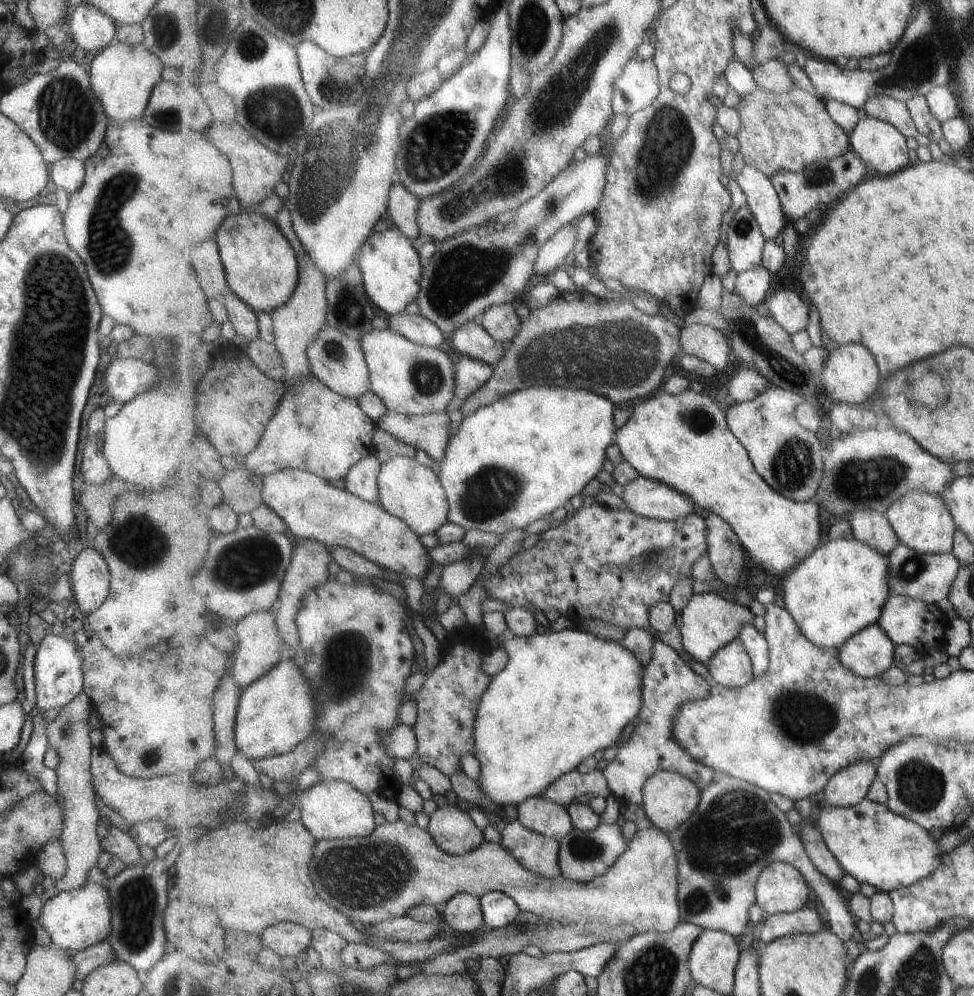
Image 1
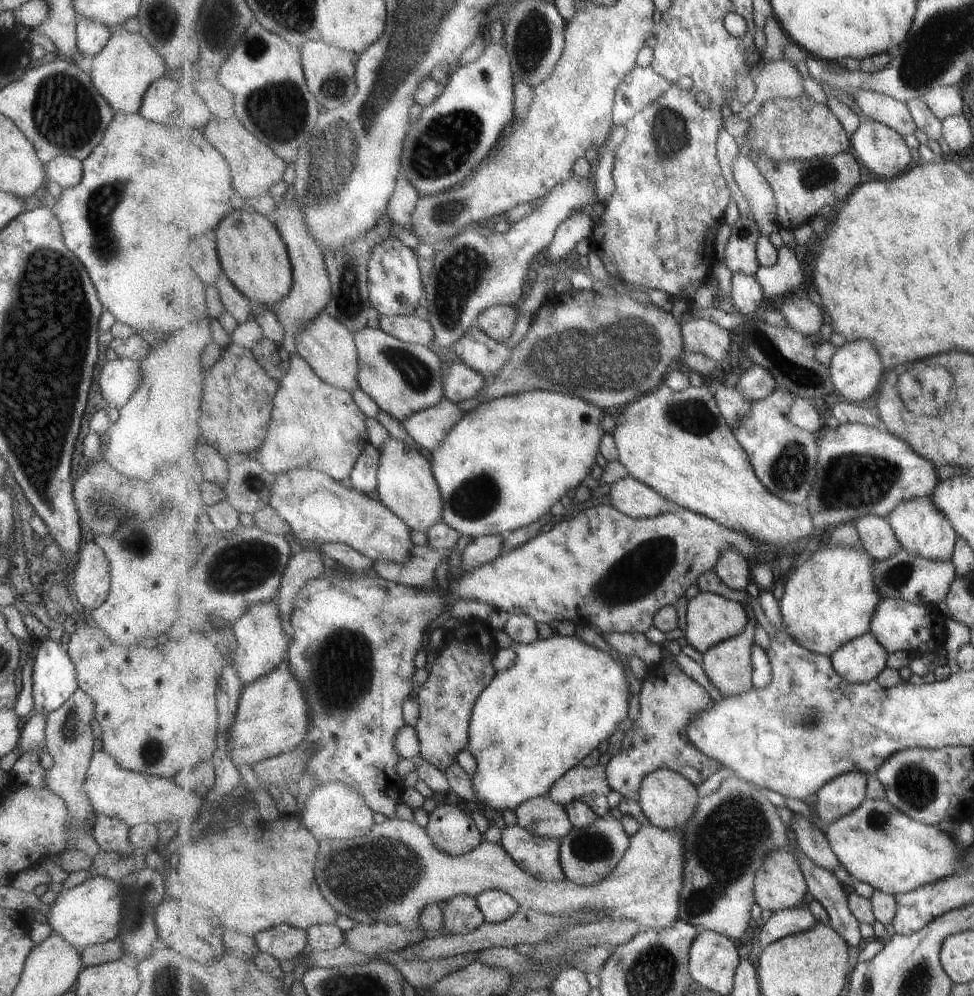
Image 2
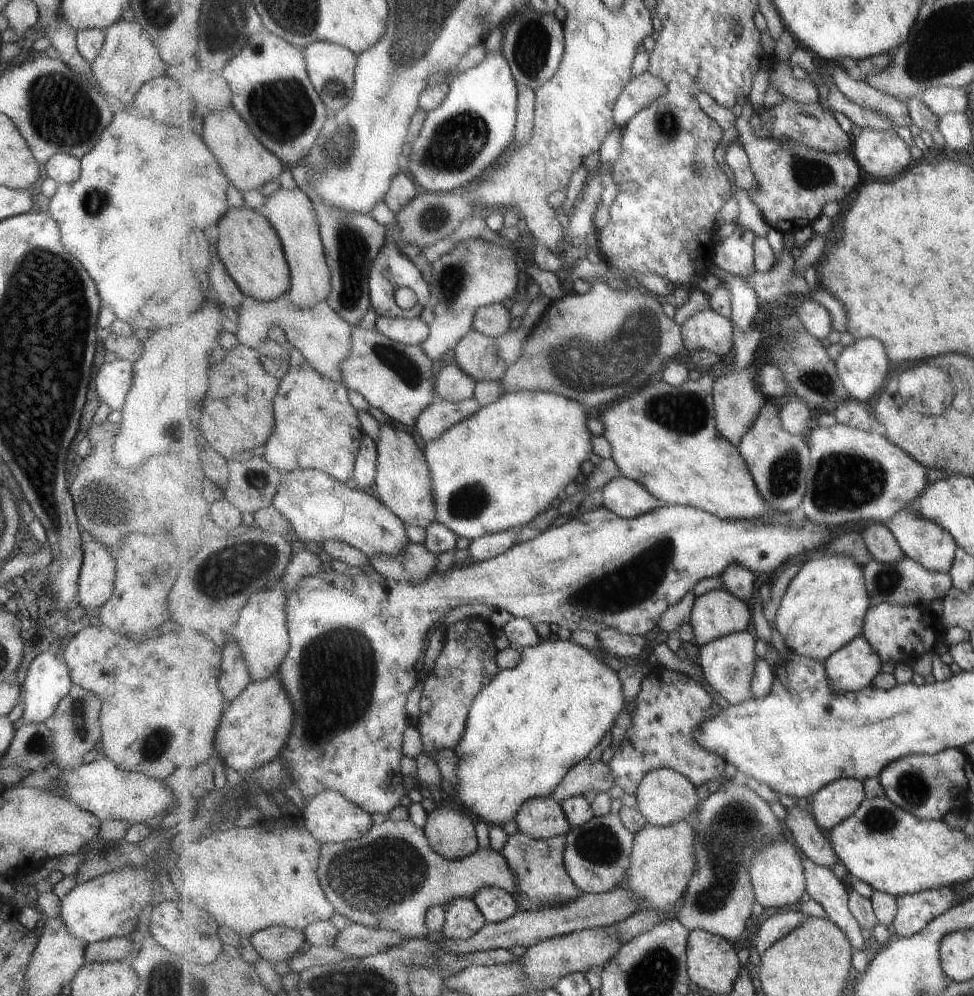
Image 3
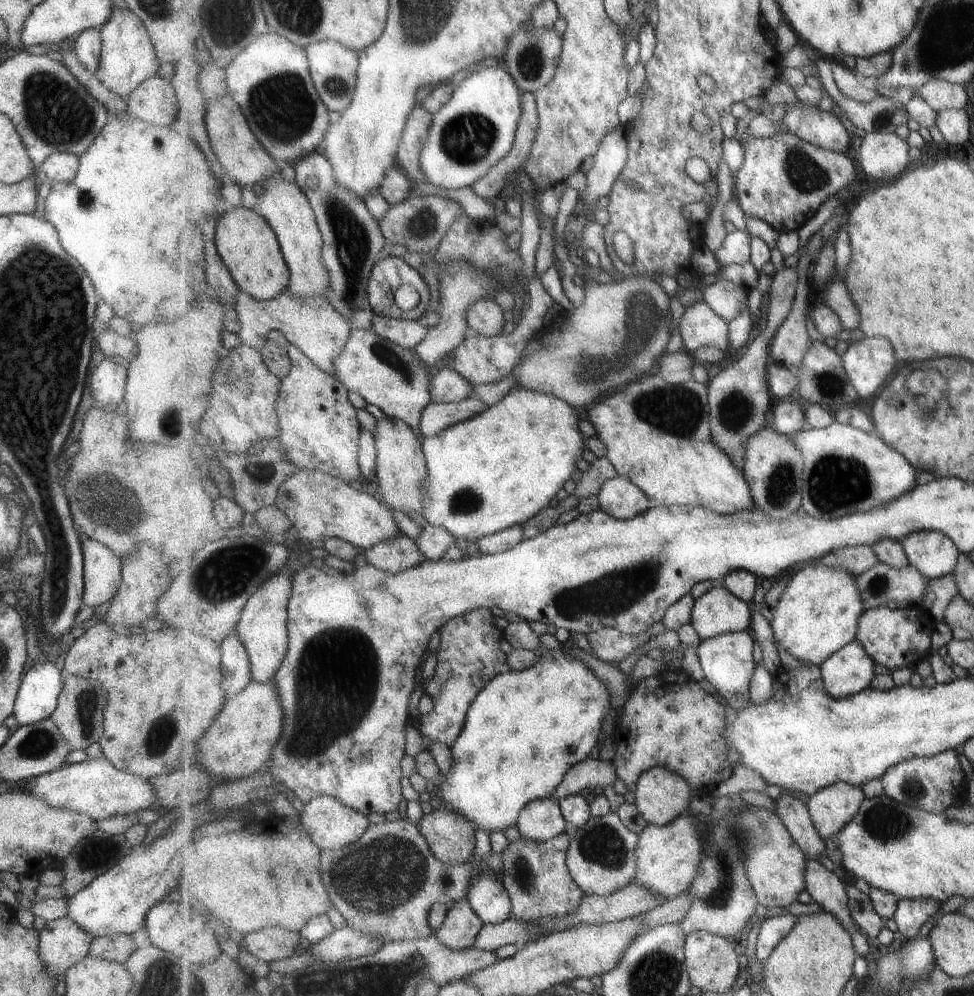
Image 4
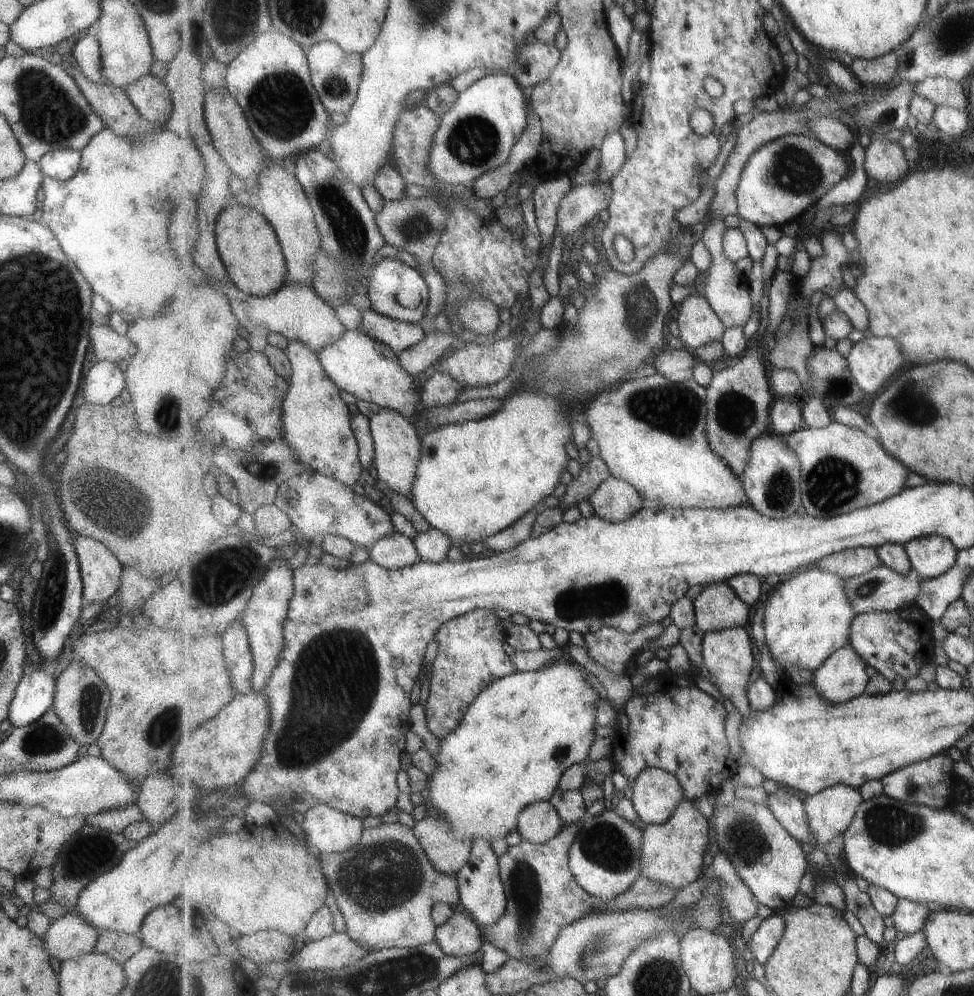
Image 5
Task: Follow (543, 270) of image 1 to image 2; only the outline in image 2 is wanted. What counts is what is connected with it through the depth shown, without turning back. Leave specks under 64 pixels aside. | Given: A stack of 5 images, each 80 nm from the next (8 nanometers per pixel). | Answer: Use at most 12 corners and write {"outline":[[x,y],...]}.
{"outline":[[579,210],[559,226],[546,260],[570,260],[593,237],[594,220]]}

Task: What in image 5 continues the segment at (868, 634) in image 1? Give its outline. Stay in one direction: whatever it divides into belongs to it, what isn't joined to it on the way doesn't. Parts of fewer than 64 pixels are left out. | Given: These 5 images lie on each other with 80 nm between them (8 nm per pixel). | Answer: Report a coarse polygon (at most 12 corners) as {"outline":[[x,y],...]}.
{"outline":[[853,646],[811,675],[818,692],[845,704],[870,685],[869,664]]}

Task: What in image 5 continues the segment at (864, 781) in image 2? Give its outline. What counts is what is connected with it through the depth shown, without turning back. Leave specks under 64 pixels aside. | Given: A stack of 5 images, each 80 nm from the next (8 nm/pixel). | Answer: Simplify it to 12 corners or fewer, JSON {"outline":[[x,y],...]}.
{"outline":[[839,784],[804,802],[821,846],[846,834],[864,802]]}

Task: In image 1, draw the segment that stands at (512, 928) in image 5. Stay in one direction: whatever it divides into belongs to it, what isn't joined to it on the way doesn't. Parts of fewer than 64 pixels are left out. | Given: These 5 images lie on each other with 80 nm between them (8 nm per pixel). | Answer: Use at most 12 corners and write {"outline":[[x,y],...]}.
{"outline":[[506,824],[501,844],[535,874],[562,876],[559,840]]}

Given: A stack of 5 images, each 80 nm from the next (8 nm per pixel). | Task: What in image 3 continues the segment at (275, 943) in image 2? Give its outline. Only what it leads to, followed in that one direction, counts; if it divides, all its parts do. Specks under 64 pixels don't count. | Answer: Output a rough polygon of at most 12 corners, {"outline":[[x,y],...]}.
{"outline":[[284,925],[250,938],[258,955],[288,962],[308,943],[305,931]]}

